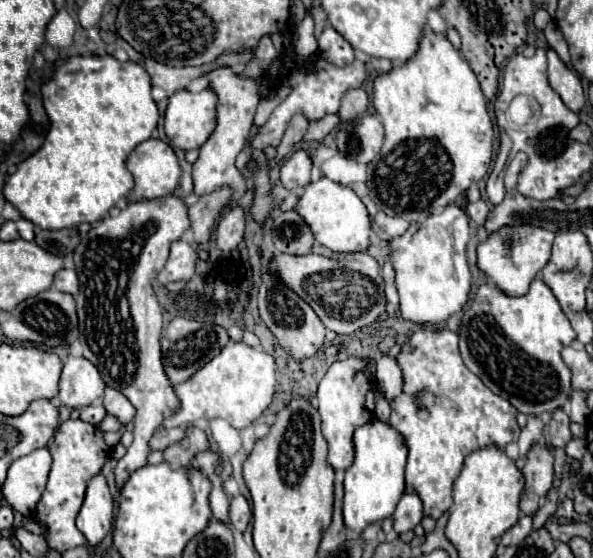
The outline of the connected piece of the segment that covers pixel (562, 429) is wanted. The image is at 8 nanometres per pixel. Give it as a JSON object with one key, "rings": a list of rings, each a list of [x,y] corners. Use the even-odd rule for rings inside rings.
{"rings":[[[556,408],[552,412],[550,428],[544,430],[544,440],[546,440],[546,444],[550,448],[556,448],[556,446],[566,446],[570,438],[572,438],[572,434],[570,434],[570,418],[564,412],[564,408]]]}

